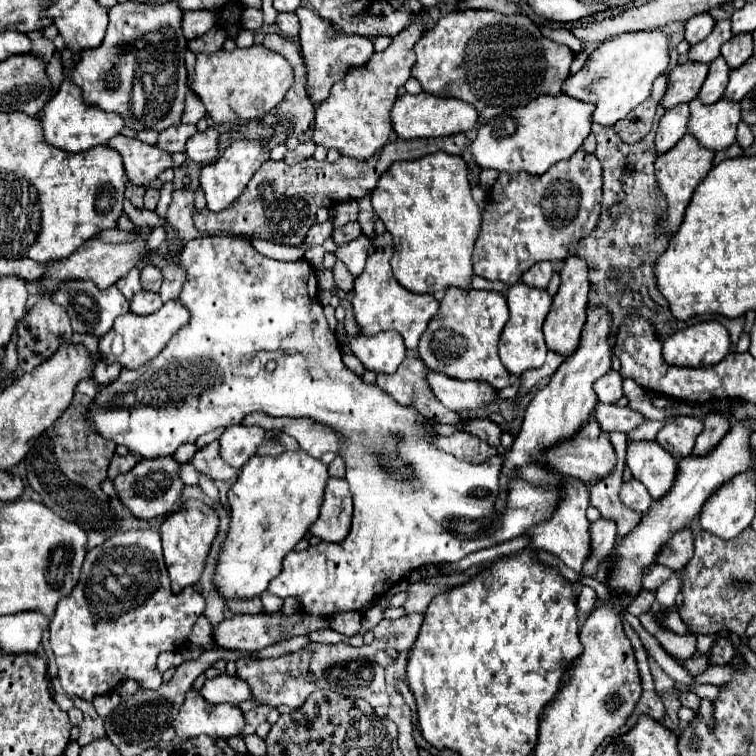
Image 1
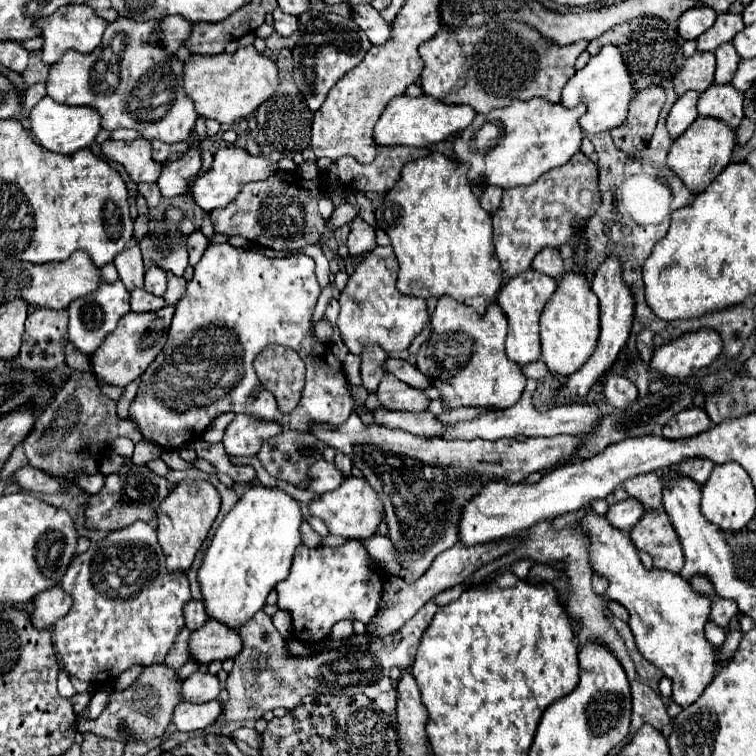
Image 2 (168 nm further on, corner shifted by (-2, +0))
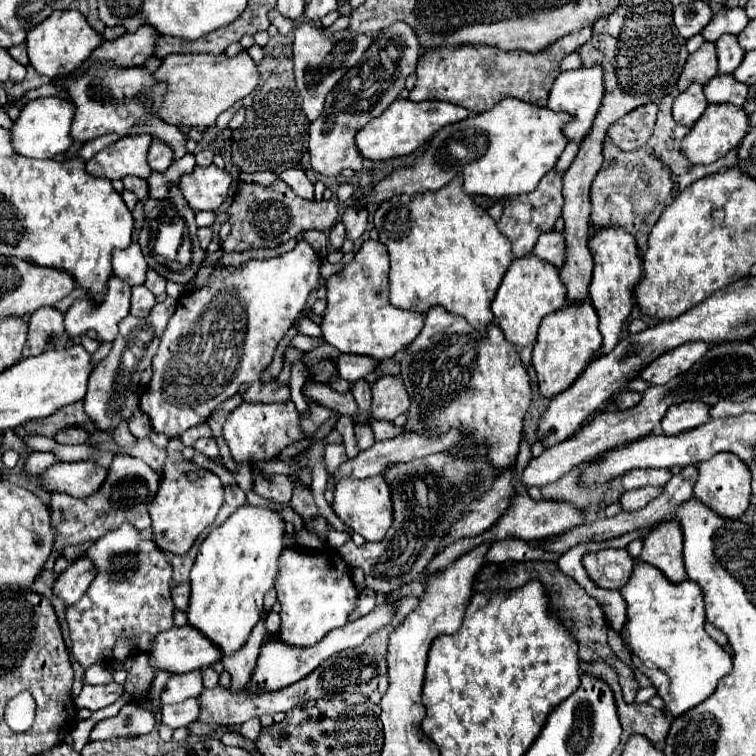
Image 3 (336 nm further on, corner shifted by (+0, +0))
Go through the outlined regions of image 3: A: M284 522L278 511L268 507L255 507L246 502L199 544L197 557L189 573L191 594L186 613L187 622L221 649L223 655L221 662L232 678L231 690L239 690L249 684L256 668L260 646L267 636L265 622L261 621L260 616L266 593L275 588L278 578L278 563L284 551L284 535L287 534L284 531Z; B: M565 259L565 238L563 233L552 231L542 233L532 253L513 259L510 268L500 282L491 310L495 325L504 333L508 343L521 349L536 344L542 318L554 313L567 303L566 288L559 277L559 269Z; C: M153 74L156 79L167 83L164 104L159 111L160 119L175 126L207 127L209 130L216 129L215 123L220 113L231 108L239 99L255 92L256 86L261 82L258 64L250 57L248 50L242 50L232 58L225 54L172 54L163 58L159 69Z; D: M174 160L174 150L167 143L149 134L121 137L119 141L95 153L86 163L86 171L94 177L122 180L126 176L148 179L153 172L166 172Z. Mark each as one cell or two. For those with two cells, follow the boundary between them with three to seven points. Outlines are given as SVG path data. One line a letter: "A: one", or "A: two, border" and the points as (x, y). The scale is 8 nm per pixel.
A: two, border (260, 621), (251, 629), (246, 641), (240, 648), (223, 656)
B: two, border (531, 253), (553, 264), (558, 269)
C: one
D: two, border (153, 138), (149, 142), (146, 153), (147, 164), (153, 171)

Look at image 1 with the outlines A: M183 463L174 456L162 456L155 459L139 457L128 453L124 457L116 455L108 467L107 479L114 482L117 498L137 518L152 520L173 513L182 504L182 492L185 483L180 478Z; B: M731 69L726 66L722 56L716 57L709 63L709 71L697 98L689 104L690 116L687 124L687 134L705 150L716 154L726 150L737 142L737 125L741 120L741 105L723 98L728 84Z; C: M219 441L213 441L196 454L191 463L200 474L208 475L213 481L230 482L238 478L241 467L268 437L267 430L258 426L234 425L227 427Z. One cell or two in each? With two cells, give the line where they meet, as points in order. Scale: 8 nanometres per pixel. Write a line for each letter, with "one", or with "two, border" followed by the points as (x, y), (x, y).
A: two, border (140, 457), (127, 471), (120, 473), (112, 480)
B: two, border (697, 97), (703, 105), (712, 105), (720, 98), (723, 98)
C: two, border (219, 441), (219, 456), (229, 466), (239, 471)

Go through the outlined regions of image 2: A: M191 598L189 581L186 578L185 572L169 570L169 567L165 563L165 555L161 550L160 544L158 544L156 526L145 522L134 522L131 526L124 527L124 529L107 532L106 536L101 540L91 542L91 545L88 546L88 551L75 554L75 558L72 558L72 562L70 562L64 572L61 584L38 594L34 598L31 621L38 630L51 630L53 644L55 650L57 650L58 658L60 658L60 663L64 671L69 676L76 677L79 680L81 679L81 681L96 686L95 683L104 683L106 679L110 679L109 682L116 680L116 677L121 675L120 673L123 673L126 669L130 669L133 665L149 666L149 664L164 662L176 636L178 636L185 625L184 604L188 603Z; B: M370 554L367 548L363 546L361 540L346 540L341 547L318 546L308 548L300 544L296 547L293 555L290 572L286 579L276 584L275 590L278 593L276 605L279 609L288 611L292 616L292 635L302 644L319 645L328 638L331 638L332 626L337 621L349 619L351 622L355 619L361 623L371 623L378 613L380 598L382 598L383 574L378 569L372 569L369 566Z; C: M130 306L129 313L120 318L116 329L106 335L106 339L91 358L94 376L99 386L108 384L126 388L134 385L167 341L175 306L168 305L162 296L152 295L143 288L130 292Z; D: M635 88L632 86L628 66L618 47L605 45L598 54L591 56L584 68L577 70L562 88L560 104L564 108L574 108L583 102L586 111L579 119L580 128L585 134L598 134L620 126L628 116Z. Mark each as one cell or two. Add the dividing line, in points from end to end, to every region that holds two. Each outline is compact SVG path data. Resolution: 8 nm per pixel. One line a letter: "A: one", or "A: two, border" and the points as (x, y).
A: two, border (61, 584), (72, 598), (72, 603), (66, 613), (49, 628)
B: one
C: two, border (167, 304), (153, 311), (131, 311)
D: one

